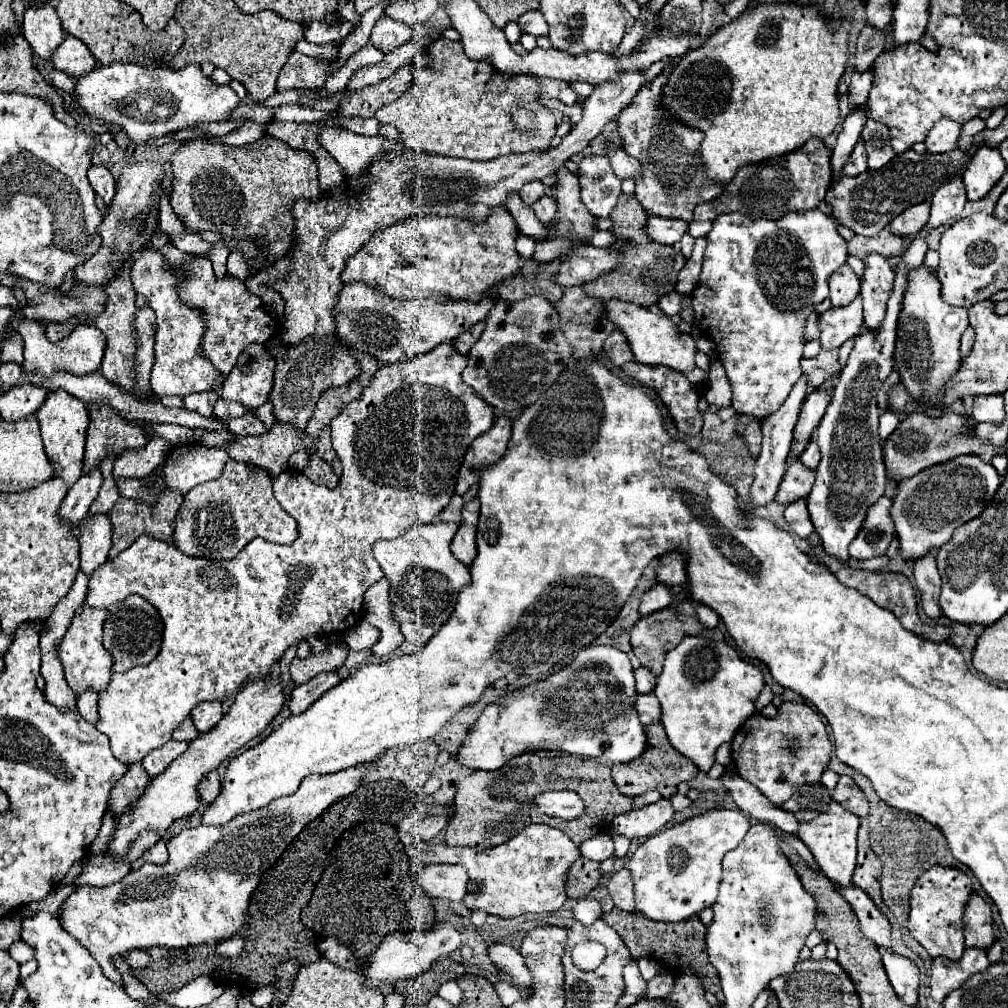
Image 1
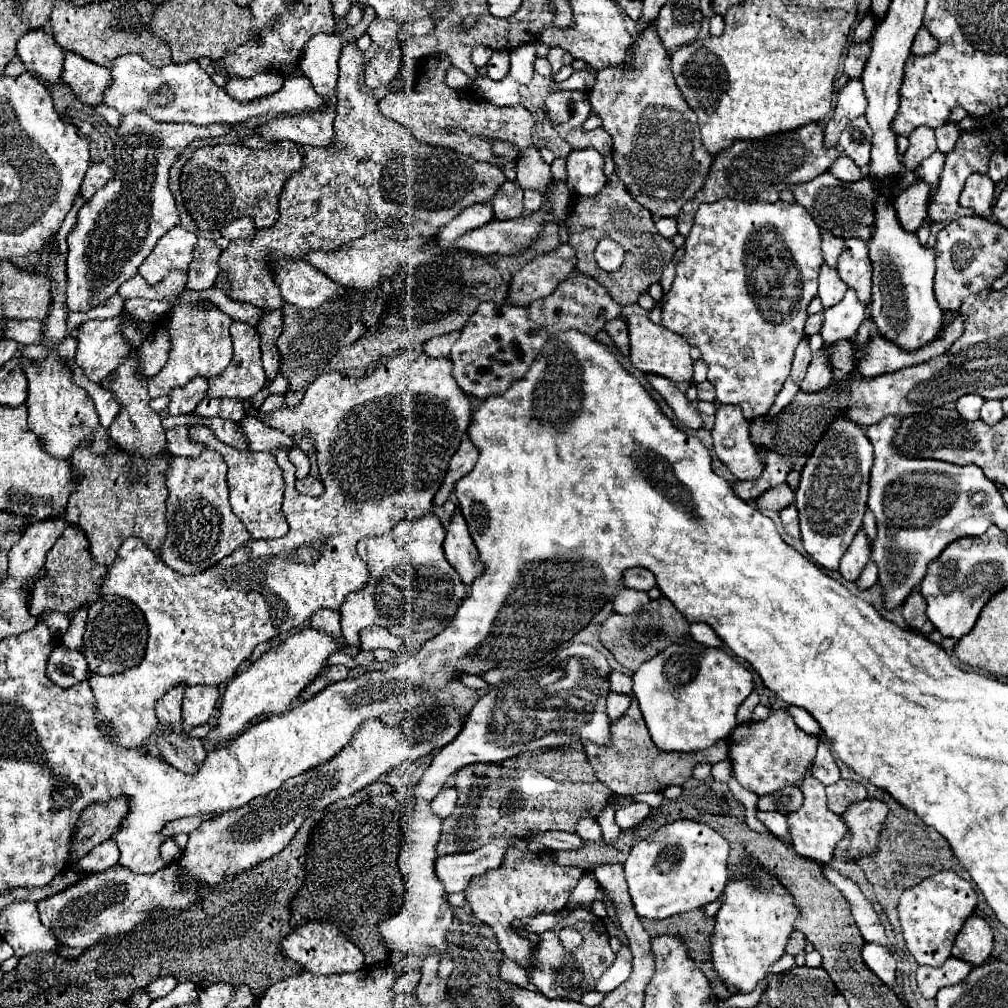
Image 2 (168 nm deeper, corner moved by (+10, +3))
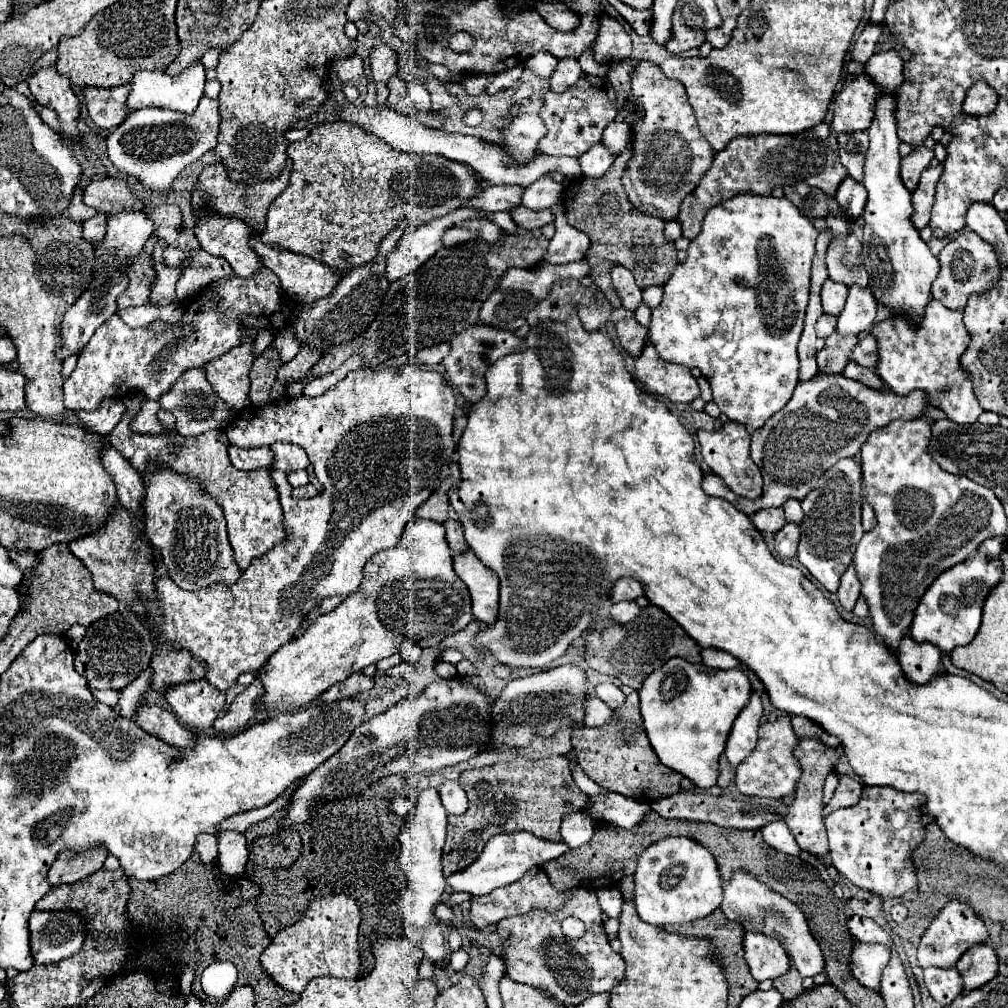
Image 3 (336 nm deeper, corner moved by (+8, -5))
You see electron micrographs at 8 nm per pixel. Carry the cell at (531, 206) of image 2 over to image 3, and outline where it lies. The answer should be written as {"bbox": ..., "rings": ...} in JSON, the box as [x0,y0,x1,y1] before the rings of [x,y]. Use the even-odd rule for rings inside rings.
{"bbox":[522,175,562,211],"rings":[[[544,175],[524,191],[522,205],[528,209],[534,209],[534,211],[542,211],[542,209],[548,209],[550,205],[558,203],[560,199],[562,199],[560,183],[552,181],[548,175]]]}

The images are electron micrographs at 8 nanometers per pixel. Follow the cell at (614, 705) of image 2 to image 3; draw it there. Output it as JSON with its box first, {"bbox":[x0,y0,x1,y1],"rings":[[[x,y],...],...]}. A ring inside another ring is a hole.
{"bbox":[586,695,614,727],"rings":[[[590,695],[586,701],[586,727],[602,727],[604,723],[610,721],[610,715],[614,711],[610,707],[606,707],[606,703],[602,703],[596,695]]]}

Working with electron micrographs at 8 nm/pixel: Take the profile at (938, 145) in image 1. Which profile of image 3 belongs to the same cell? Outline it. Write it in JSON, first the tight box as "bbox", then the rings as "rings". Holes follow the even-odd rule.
{"bbox":[900,145,934,191],"rings":[[[918,145],[912,149],[912,153],[908,157],[902,159],[902,169],[900,169],[900,175],[902,175],[902,181],[904,185],[914,191],[918,181],[920,181],[920,173],[930,165],[934,153],[924,147],[924,145]]]}

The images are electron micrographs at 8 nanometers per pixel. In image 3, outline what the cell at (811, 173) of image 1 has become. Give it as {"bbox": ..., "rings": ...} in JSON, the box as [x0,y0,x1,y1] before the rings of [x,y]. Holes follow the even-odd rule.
{"bbox":[678,123,848,239],"rings":[[[820,123],[812,129],[806,129],[796,135],[758,135],[758,137],[736,137],[728,147],[716,153],[710,171],[702,177],[698,187],[682,201],[678,223],[682,225],[682,235],[694,239],[700,233],[702,219],[710,207],[718,205],[724,199],[752,193],[768,197],[776,187],[790,183],[808,183],[818,187],[828,195],[834,195],[840,181],[848,175],[838,159],[836,135],[830,133],[828,123]]]}

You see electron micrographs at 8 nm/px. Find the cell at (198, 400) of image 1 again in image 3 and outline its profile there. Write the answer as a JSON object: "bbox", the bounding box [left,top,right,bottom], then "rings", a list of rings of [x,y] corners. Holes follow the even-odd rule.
{"bbox":[160,369,232,437],"rings":[[[204,369],[186,371],[176,381],[176,385],[160,399],[160,407],[168,409],[176,417],[176,431],[184,437],[202,435],[208,429],[220,429],[224,427],[224,421],[232,415],[232,409],[226,407],[226,403],[216,395],[212,385],[206,381]]]}

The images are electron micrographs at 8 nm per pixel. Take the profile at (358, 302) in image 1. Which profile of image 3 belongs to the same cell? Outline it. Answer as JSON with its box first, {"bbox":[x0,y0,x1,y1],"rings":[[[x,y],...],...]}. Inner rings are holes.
{"bbox":[194,215,264,277],"rings":[[[196,215],[194,233],[200,247],[214,257],[226,259],[238,277],[256,275],[264,267],[260,255],[250,247],[252,231],[240,219]]]}

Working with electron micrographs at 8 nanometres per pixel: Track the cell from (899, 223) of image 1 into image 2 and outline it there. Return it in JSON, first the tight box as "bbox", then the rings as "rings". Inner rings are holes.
{"bbox":[894,177,930,233],"rings":[[[920,177],[894,199],[898,221],[902,223],[902,227],[906,227],[906,231],[916,233],[920,225],[926,221],[928,197],[930,197],[930,185]]]}

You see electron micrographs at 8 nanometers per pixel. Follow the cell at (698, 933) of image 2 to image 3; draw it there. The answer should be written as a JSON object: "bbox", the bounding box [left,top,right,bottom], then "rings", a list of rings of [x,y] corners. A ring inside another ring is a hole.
{"bbox":[666,911,758,1001],"rings":[[[714,911],[714,915],[708,915],[706,919],[696,919],[694,923],[684,923],[684,925],[674,925],[674,927],[666,927],[672,933],[684,935],[684,937],[698,937],[698,939],[708,939],[712,941],[714,949],[718,949],[720,953],[720,965],[724,969],[726,981],[730,983],[730,989],[740,989],[740,1001],[758,989],[758,983],[752,979],[746,963],[744,963],[744,953],[742,953],[742,935],[744,935],[744,927],[742,923],[730,921],[726,919],[720,911]]]}

